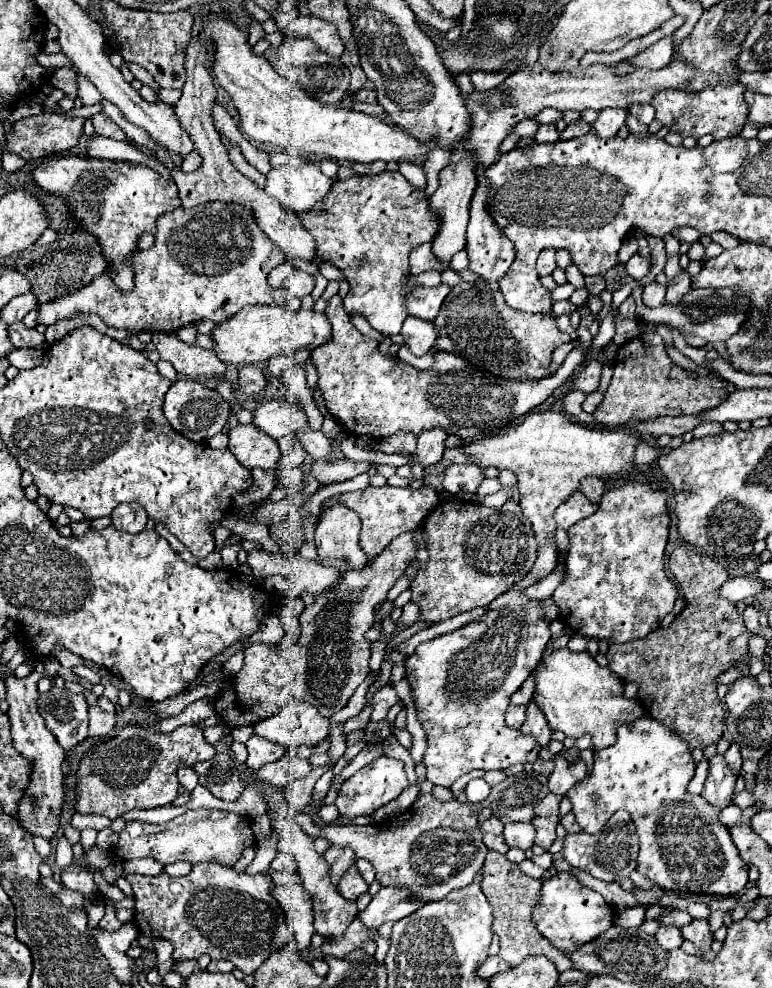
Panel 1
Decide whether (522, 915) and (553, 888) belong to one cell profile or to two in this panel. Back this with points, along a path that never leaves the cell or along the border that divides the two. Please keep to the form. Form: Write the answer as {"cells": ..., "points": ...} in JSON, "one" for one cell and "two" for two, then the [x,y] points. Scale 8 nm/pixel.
{"cells":"two","points":[[543,881],[541,901],[533,912],[533,922],[538,931],[556,949],[567,954]]}

